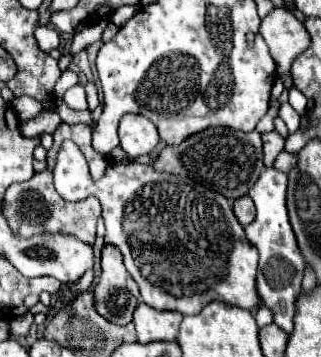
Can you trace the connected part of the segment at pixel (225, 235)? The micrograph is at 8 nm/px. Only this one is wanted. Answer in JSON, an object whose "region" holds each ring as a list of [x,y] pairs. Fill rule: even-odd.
{"region":[[[63,142],[53,174],[55,188],[65,200],[83,200],[87,196],[99,198],[107,226],[105,242],[121,250],[129,274],[139,284],[141,302],[157,310],[175,310],[183,316],[199,314],[213,300],[247,310],[257,308],[255,274],[259,252],[247,240],[245,230],[237,222],[231,202],[225,196],[191,184],[183,176],[155,172],[153,166],[139,162],[109,162],[105,178],[101,182],[93,182],[85,157],[73,142]]]}

